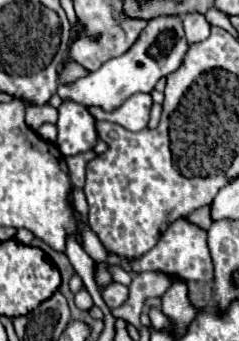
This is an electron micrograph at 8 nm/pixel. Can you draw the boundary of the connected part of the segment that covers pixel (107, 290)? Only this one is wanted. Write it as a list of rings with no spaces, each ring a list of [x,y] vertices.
[[[111,281],[107,287],[101,287],[99,291],[101,291],[101,297],[103,297],[103,301],[107,303],[109,309],[123,305],[125,299],[127,299],[127,293],[129,293],[127,287],[117,283],[117,281]]]

